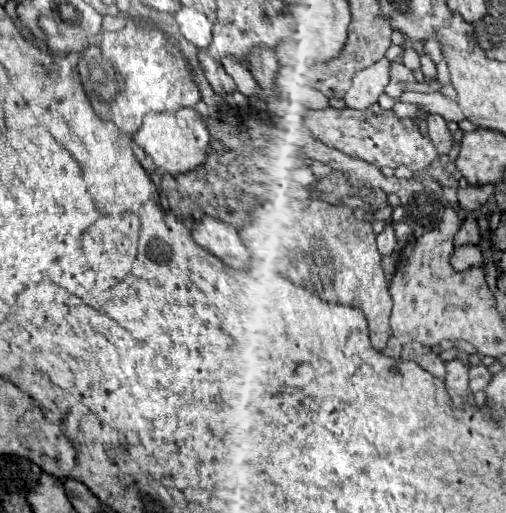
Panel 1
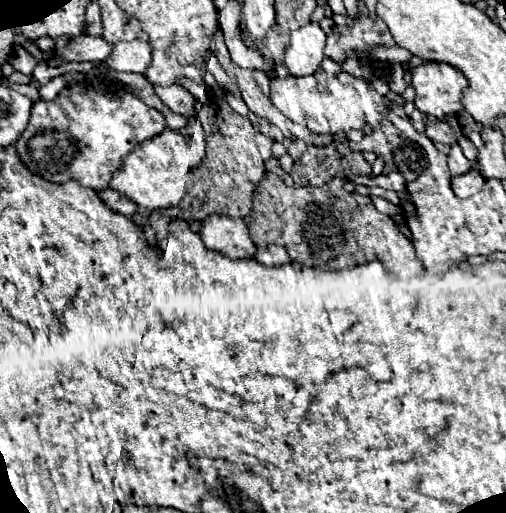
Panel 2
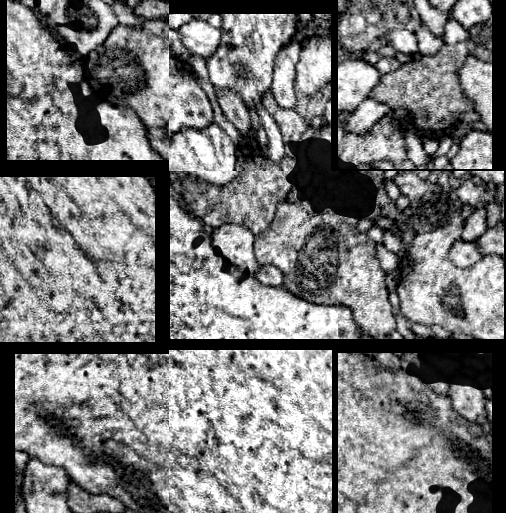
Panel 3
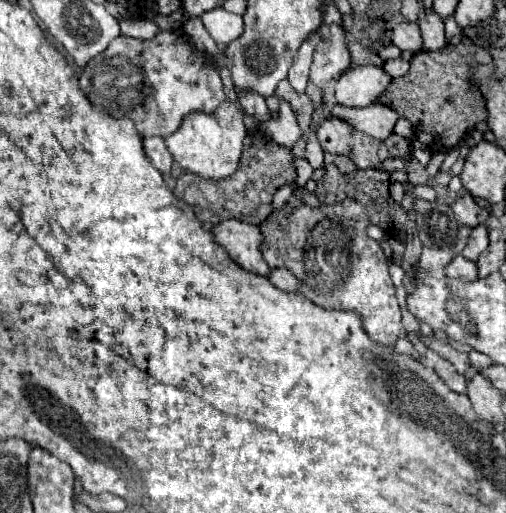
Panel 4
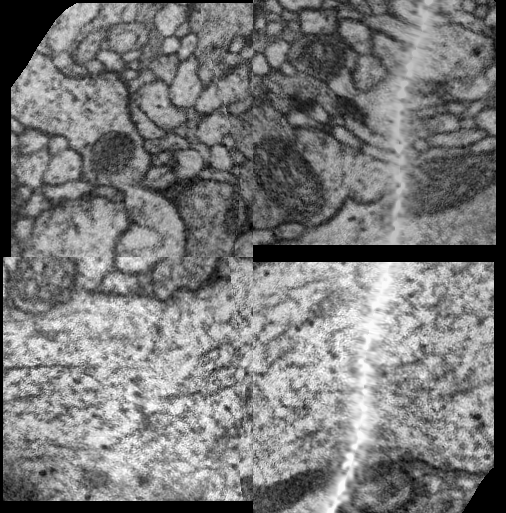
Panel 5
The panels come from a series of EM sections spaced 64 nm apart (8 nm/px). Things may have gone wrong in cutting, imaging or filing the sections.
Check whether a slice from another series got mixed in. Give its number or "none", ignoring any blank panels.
none

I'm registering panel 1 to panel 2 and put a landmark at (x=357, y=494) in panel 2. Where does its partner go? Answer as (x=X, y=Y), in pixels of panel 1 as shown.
(x=257, y=512)

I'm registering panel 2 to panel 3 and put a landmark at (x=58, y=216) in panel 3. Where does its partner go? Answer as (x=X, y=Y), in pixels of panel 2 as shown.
(x=71, y=295)

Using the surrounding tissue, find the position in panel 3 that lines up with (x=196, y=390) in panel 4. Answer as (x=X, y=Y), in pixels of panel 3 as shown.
(x=181, y=394)

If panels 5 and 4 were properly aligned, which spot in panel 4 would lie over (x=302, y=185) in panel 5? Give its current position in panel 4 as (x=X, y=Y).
(x=333, y=267)

